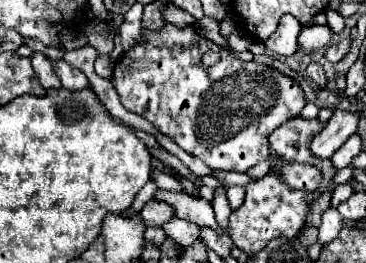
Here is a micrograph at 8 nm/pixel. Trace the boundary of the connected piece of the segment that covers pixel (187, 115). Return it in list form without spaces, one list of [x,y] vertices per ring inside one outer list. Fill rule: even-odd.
[[[166,22],[164,28],[160,30],[148,30],[148,28],[142,30],[142,38],[136,40],[136,46],[132,46],[132,50],[128,50],[128,54],[124,54],[124,58],[120,58],[120,62],[114,64],[112,82],[126,110],[148,118],[162,134],[166,134],[188,154],[204,160],[204,164],[208,164],[210,168],[246,172],[248,168],[266,160],[270,162],[270,170],[294,190],[306,190],[306,192],[318,190],[322,182],[322,174],[316,166],[298,164],[298,162],[294,164],[284,158],[278,158],[272,154],[268,142],[270,132],[274,128],[278,128],[288,118],[296,118],[306,106],[304,90],[290,76],[266,64],[256,64],[256,68],[248,70],[232,50],[204,38],[202,34],[196,32],[194,26],[178,28]],[[206,50],[218,50],[222,54],[222,60],[210,70],[202,68],[200,64],[200,56]]]

